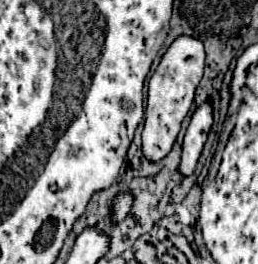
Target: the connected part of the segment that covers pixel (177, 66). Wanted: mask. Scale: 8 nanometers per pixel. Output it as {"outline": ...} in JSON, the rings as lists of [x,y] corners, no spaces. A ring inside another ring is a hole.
{"outline":[[[179,36],[165,56],[161,58],[155,74],[149,80],[149,92],[147,92],[147,108],[145,108],[145,128],[143,128],[143,154],[157,162],[165,158],[171,152],[171,146],[181,130],[181,122],[187,116],[193,94],[197,84],[203,76],[203,64],[205,64],[205,50],[203,42],[193,36]]]}

